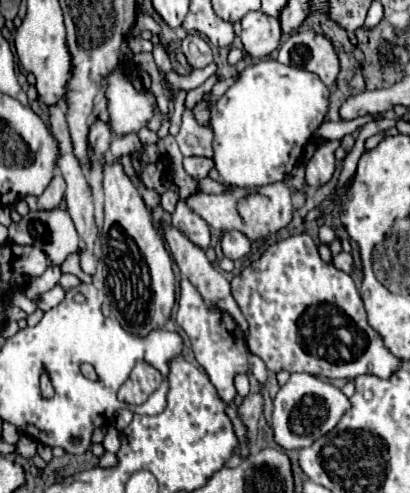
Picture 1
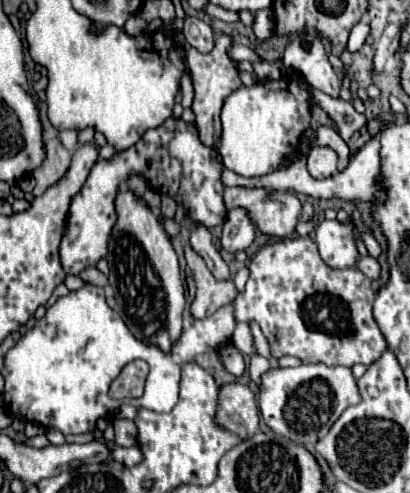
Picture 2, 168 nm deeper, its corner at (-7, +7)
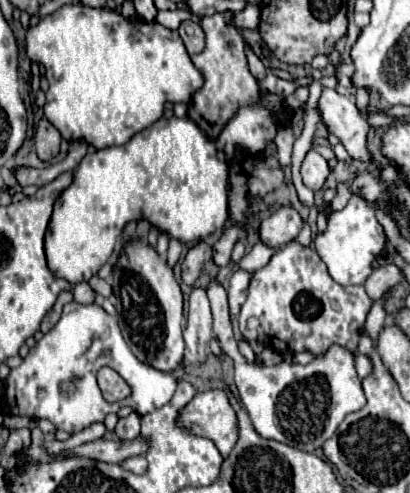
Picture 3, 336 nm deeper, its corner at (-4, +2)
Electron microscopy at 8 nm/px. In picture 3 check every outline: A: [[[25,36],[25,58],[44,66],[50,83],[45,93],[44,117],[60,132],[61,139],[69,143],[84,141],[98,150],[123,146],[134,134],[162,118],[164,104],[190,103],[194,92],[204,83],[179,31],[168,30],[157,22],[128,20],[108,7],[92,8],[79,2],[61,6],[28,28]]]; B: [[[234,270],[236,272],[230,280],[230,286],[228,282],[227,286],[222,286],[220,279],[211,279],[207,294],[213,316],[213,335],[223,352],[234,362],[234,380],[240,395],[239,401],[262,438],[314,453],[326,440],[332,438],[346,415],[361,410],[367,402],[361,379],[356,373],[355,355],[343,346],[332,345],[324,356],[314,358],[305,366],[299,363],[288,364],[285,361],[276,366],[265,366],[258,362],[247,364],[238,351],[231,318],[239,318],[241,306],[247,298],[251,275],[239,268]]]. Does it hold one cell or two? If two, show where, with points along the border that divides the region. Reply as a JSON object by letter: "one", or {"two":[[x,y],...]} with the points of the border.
{"A":"one","B":{"two":[[226,286],[228,313],[231,317]]}}

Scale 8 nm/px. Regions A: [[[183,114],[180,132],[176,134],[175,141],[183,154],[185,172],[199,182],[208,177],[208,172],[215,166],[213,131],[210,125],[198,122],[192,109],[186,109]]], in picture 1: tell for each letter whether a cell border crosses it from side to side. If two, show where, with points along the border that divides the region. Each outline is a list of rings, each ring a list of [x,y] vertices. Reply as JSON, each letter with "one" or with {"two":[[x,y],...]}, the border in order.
{"A":{"two":[[183,157],[195,155],[212,159]]}}

